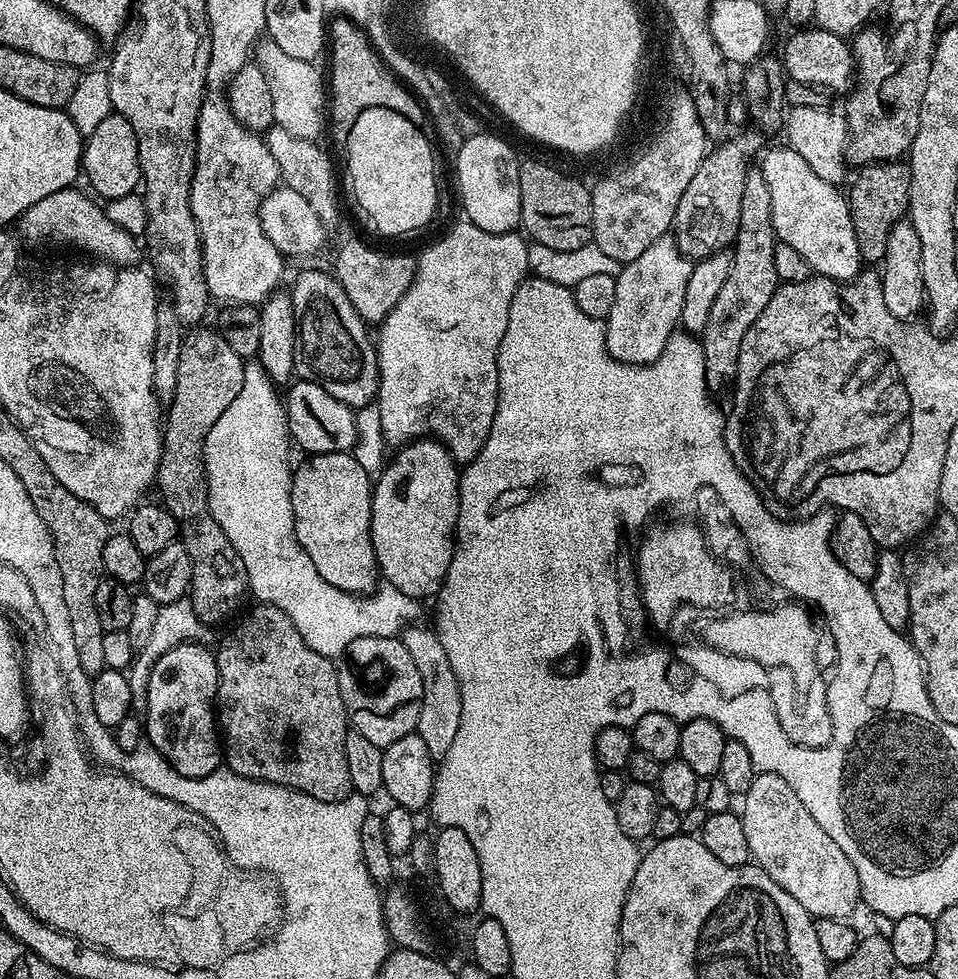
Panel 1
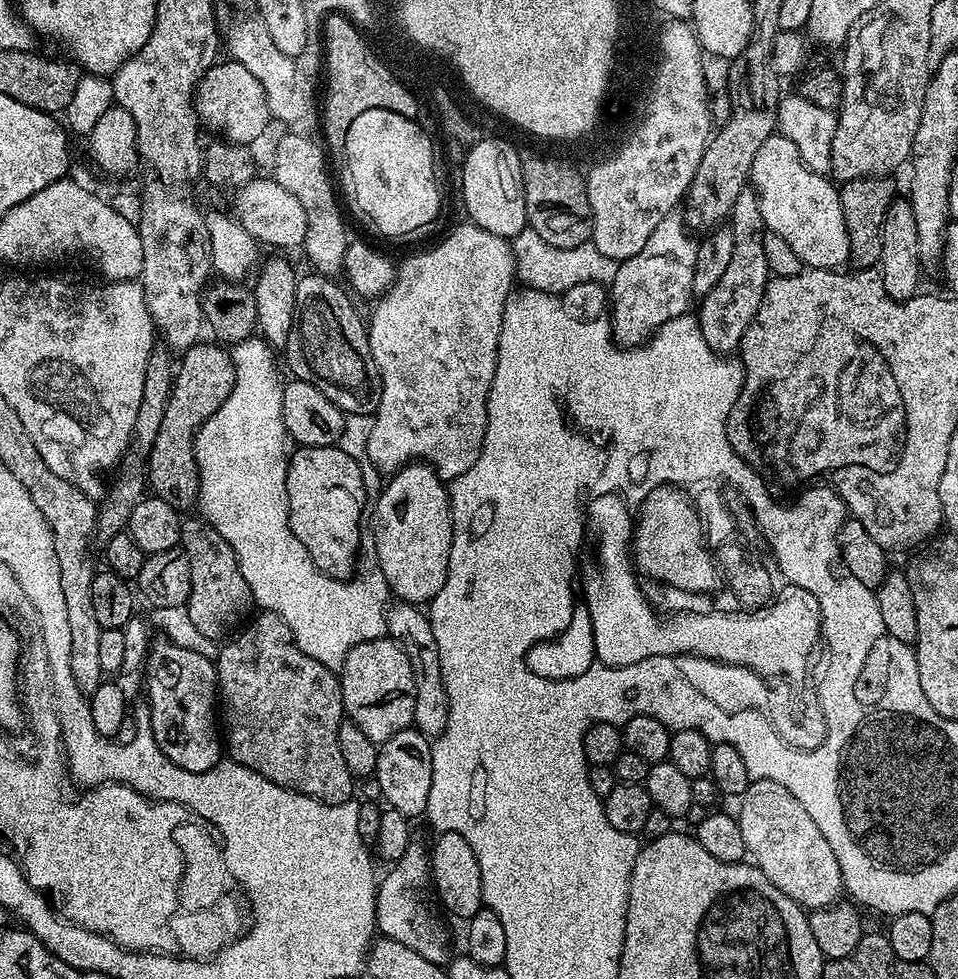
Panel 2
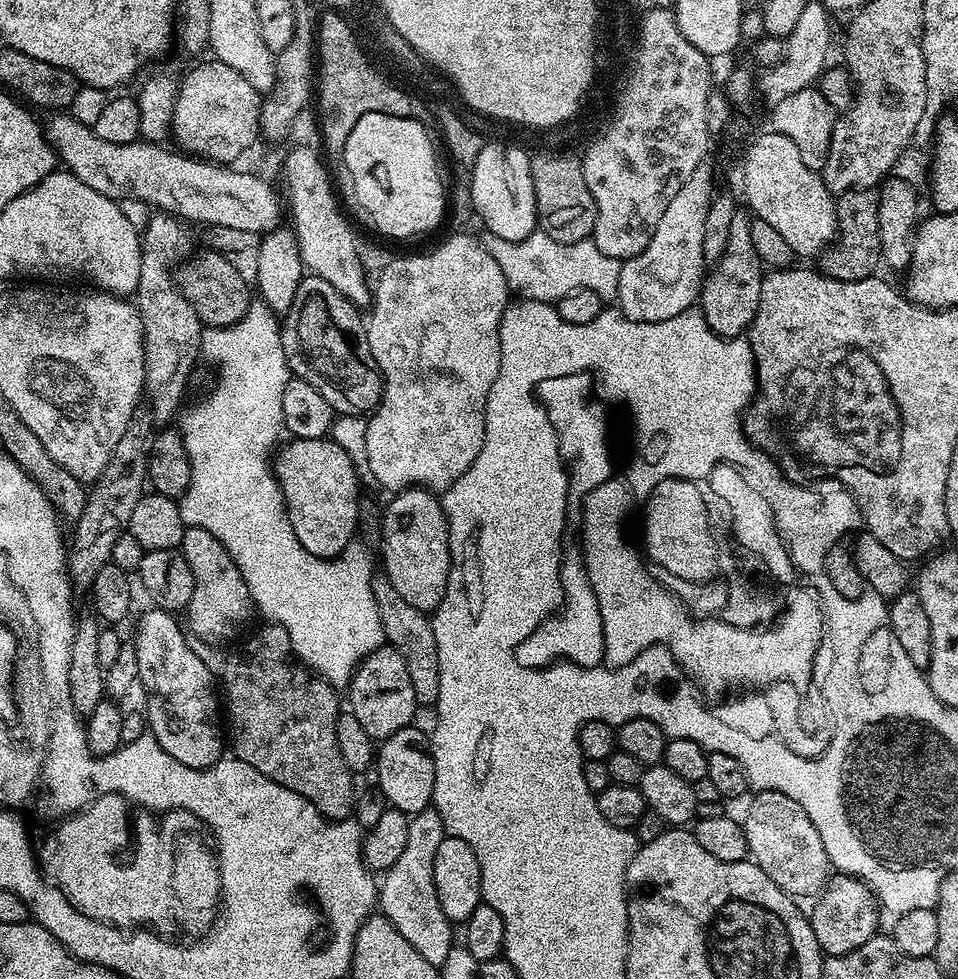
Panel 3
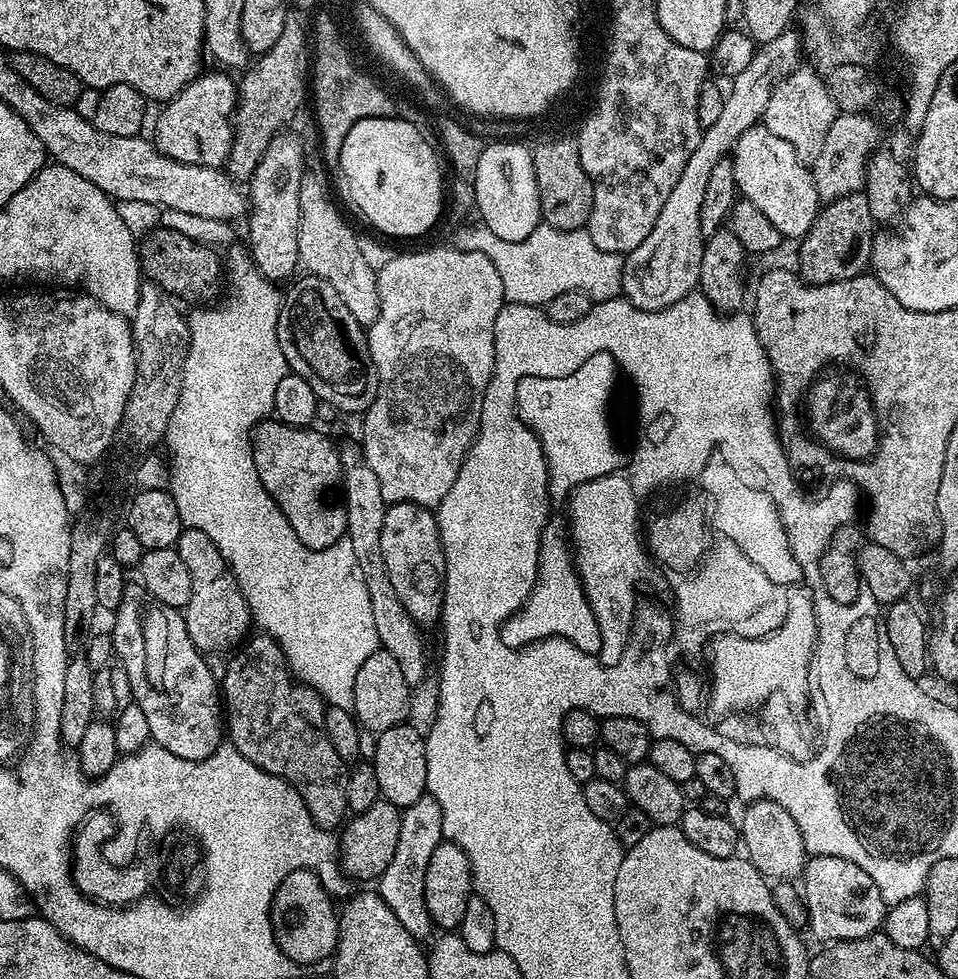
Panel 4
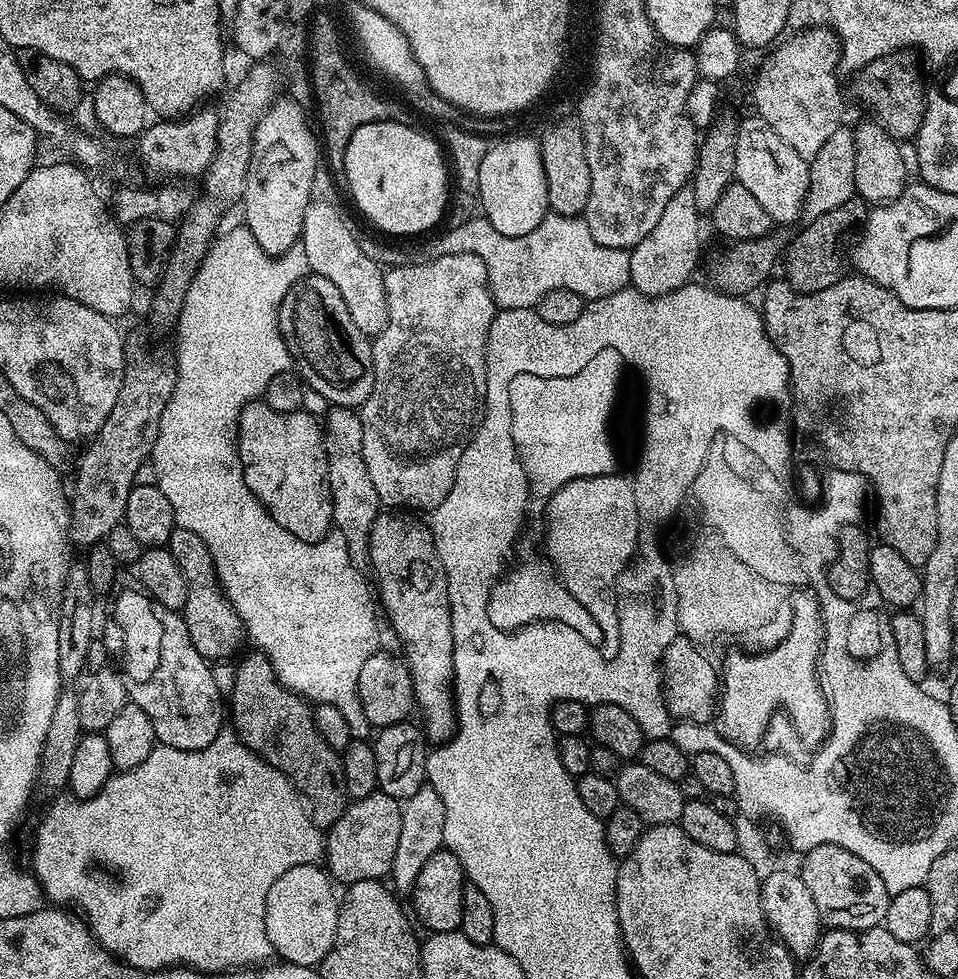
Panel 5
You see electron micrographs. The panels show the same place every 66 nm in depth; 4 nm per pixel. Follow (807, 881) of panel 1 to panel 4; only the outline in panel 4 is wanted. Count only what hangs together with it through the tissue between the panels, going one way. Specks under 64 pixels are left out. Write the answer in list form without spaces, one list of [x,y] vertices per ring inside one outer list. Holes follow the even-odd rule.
[[[753,800],[745,808],[748,809],[744,817],[739,817],[738,827],[747,859],[765,878],[773,881],[788,882],[792,880],[791,876],[799,877],[804,870],[806,853],[804,835],[802,830],[798,830],[798,822],[794,822],[792,815],[773,800]]]

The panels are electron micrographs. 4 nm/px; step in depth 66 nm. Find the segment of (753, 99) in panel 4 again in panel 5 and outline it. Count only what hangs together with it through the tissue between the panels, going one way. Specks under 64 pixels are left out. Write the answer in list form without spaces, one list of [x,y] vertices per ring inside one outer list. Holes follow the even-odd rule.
[[[686,186],[666,205],[662,219],[631,249],[630,280],[631,287],[644,296],[661,296],[678,290],[689,283],[696,272],[696,263],[700,260],[700,220],[702,214],[694,206],[694,194]]]

